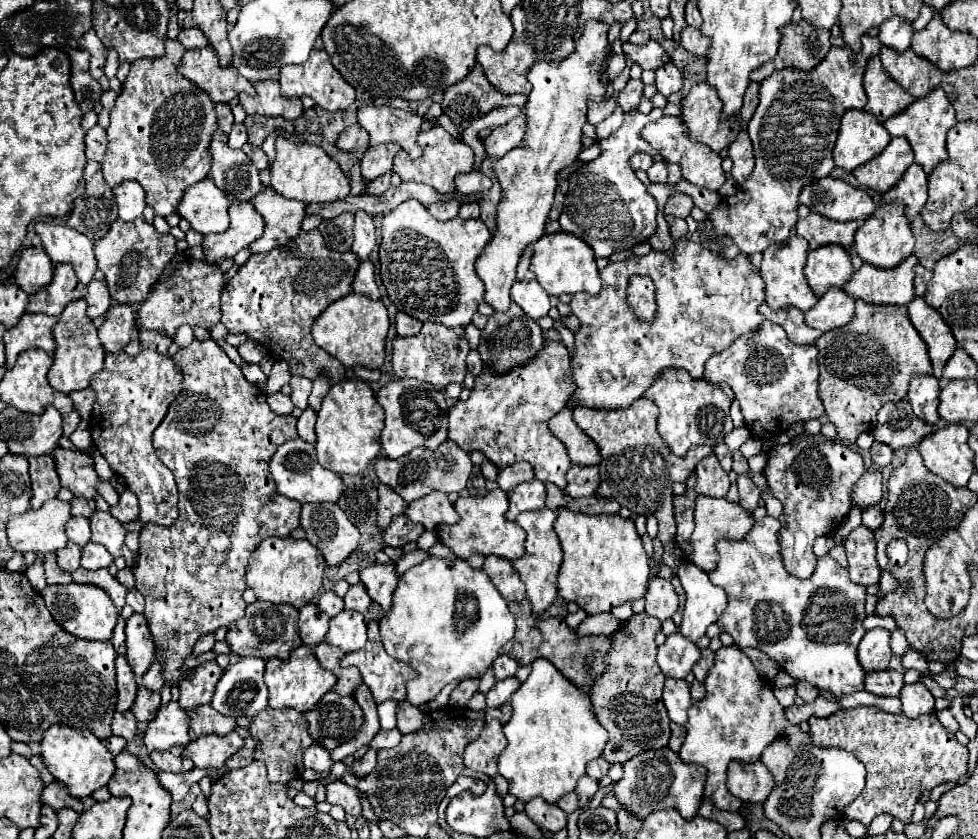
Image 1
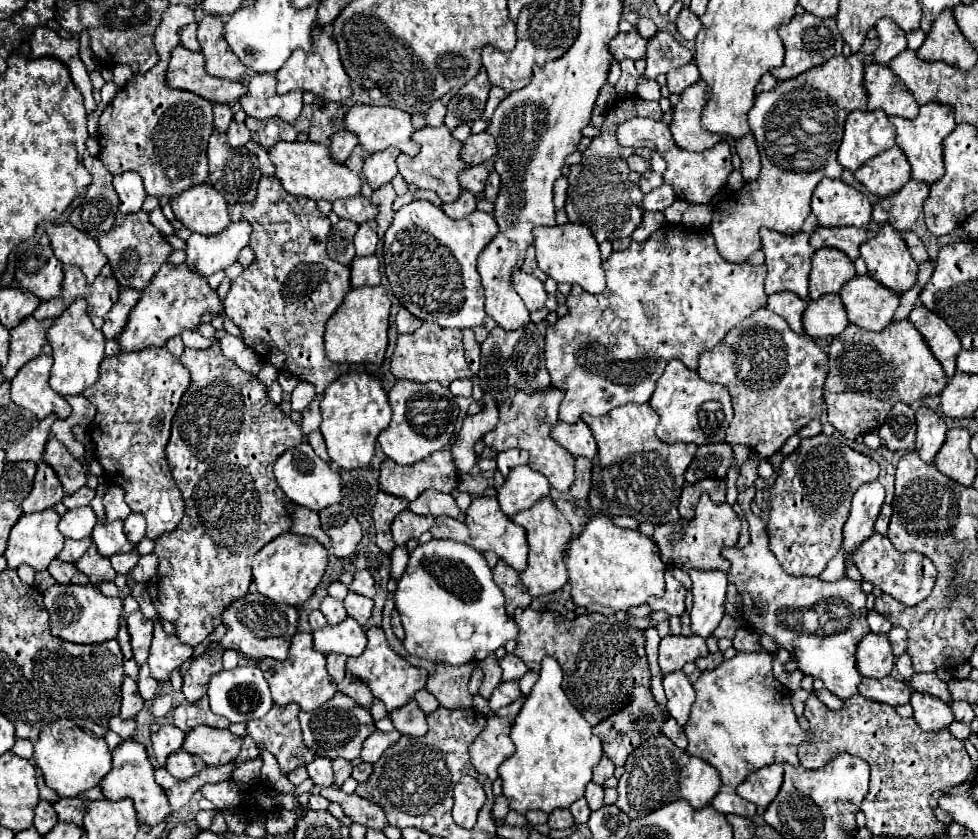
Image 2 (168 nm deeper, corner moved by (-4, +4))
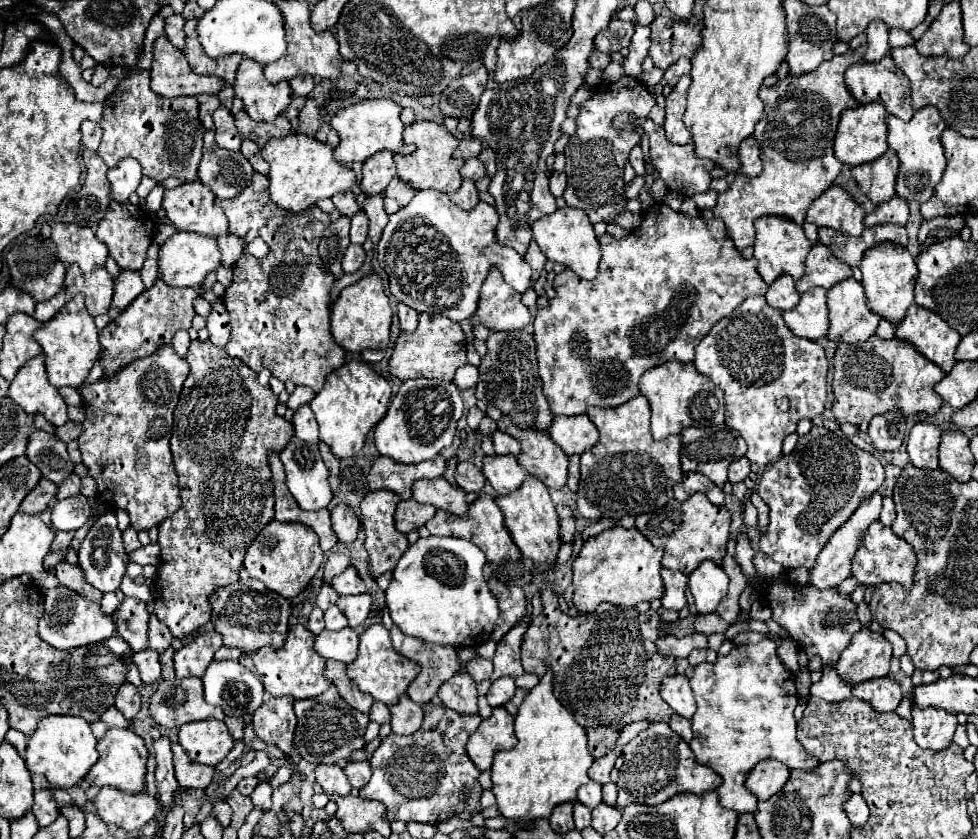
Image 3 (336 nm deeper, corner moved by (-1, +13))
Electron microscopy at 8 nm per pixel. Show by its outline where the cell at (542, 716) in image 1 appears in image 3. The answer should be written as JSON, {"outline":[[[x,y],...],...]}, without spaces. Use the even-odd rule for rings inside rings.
{"outline":[[[547,673],[541,683],[529,691],[517,717],[517,745],[509,751],[499,751],[493,757],[491,781],[497,797],[497,809],[507,819],[547,819],[551,811],[567,801],[577,799],[577,789],[589,783],[587,769],[593,757],[587,751],[585,729],[577,725],[573,715],[553,695],[553,675]]]}

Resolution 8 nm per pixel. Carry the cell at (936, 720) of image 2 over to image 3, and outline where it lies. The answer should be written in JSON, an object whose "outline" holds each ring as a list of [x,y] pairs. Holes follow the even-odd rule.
{"outline":[[[913,707],[913,731],[915,741],[923,749],[941,751],[951,745],[957,729],[957,717],[941,709],[917,709]]]}

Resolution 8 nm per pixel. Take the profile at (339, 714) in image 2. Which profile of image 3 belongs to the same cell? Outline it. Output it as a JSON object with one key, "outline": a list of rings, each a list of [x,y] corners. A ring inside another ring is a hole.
{"outline":[[[333,685],[313,699],[295,701],[295,715],[297,715],[295,747],[299,755],[313,765],[335,765],[337,761],[347,759],[353,751],[365,747],[363,735],[369,723],[369,715],[363,715],[357,709],[349,707],[339,697]]]}

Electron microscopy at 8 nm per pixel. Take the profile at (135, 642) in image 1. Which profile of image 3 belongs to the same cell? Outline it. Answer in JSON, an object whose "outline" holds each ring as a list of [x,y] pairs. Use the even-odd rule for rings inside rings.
{"outline":[[[125,597],[115,611],[115,627],[119,637],[123,637],[133,651],[147,647],[147,607],[143,601]]]}

